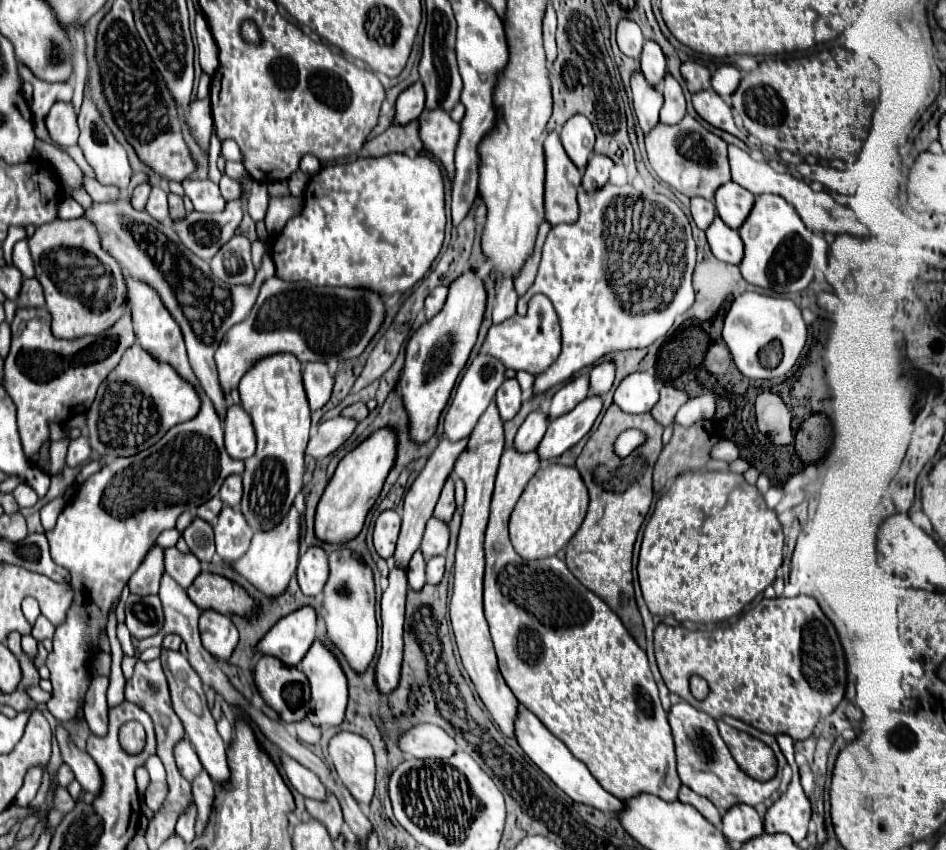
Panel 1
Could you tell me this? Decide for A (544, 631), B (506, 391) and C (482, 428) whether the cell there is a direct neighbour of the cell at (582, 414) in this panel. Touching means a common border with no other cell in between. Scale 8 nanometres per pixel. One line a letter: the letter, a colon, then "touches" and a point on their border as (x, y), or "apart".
A: touches (539, 457)
B: apart
C: apart

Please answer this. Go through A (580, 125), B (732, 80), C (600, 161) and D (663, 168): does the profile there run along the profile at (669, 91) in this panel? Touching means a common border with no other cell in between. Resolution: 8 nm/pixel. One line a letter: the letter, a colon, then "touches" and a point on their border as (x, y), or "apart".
A: apart
B: apart
C: apart
D: touches (672, 124)

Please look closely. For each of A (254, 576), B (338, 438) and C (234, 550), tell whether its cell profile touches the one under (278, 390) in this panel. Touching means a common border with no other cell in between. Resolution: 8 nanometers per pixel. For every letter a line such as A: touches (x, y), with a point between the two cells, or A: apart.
A: touches (277, 523)
B: touches (306, 445)
C: touches (246, 519)

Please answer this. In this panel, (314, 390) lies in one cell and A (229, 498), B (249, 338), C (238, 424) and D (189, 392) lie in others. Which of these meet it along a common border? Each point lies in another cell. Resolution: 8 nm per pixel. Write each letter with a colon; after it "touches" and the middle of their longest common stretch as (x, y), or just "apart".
A: apart
B: touches (316, 361)
C: apart
D: apart

